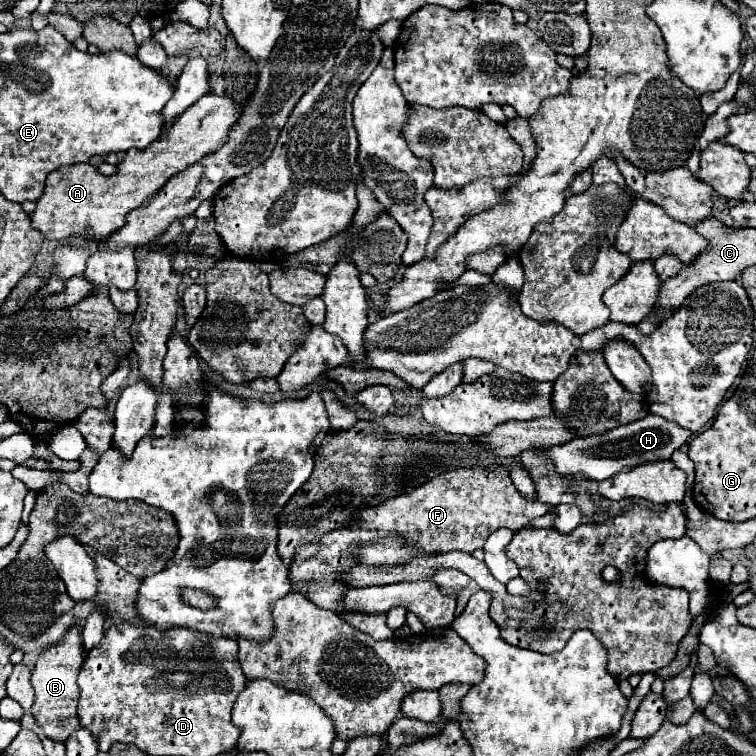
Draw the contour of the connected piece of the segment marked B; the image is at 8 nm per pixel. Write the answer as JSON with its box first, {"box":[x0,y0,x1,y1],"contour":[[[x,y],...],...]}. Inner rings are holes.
{"box":[31,627,85,743],"contour":[[[77,627],[69,629],[67,635],[51,645],[37,661],[35,671],[31,675],[31,685],[35,689],[35,703],[31,707],[31,713],[37,721],[37,725],[43,729],[43,733],[53,739],[63,743],[77,727],[77,697],[79,697],[79,687],[77,687],[77,675],[81,671],[81,665],[85,661],[85,651],[81,651],[81,633]]]}

